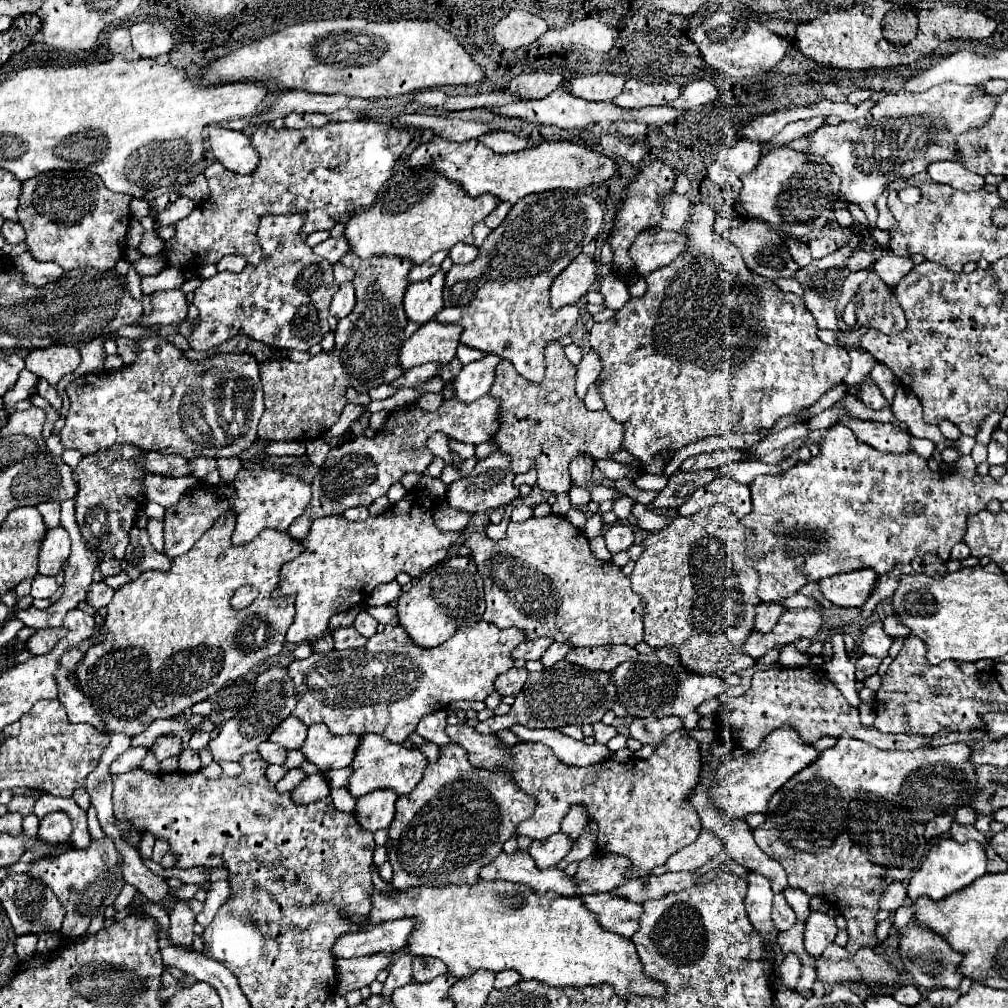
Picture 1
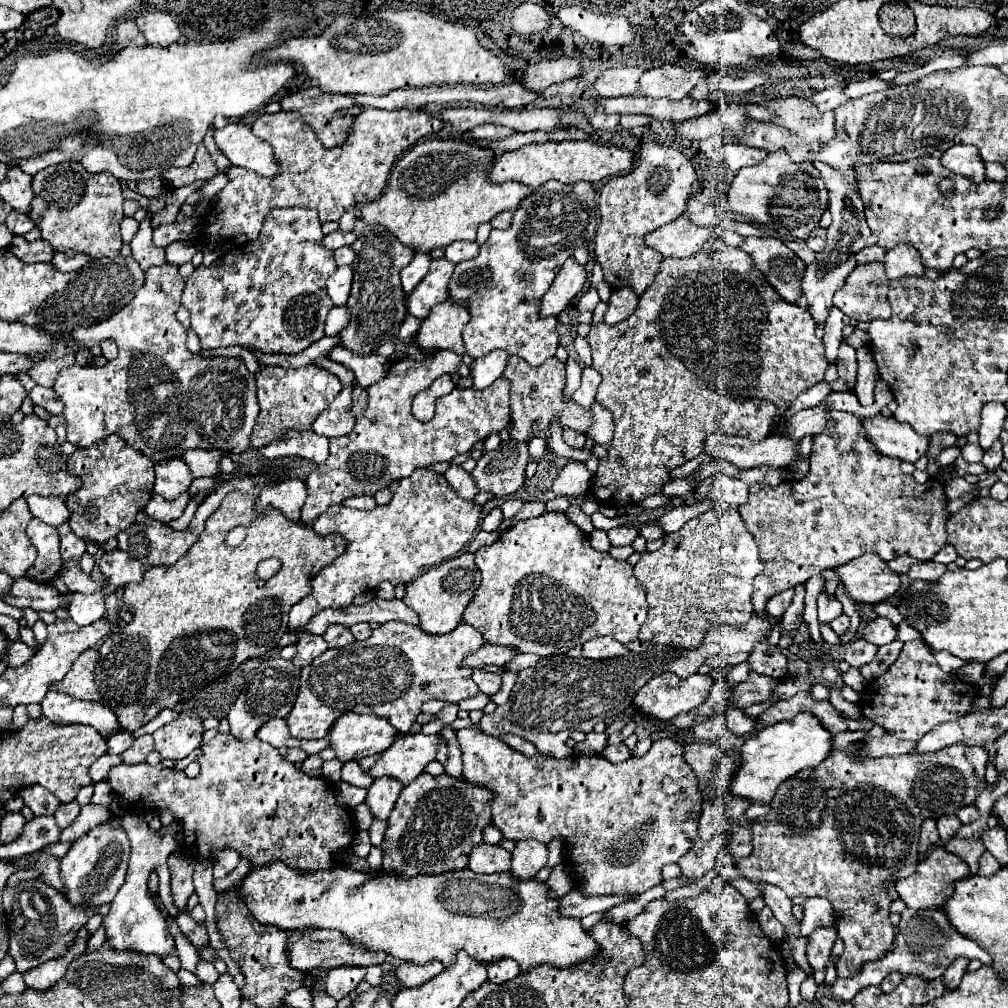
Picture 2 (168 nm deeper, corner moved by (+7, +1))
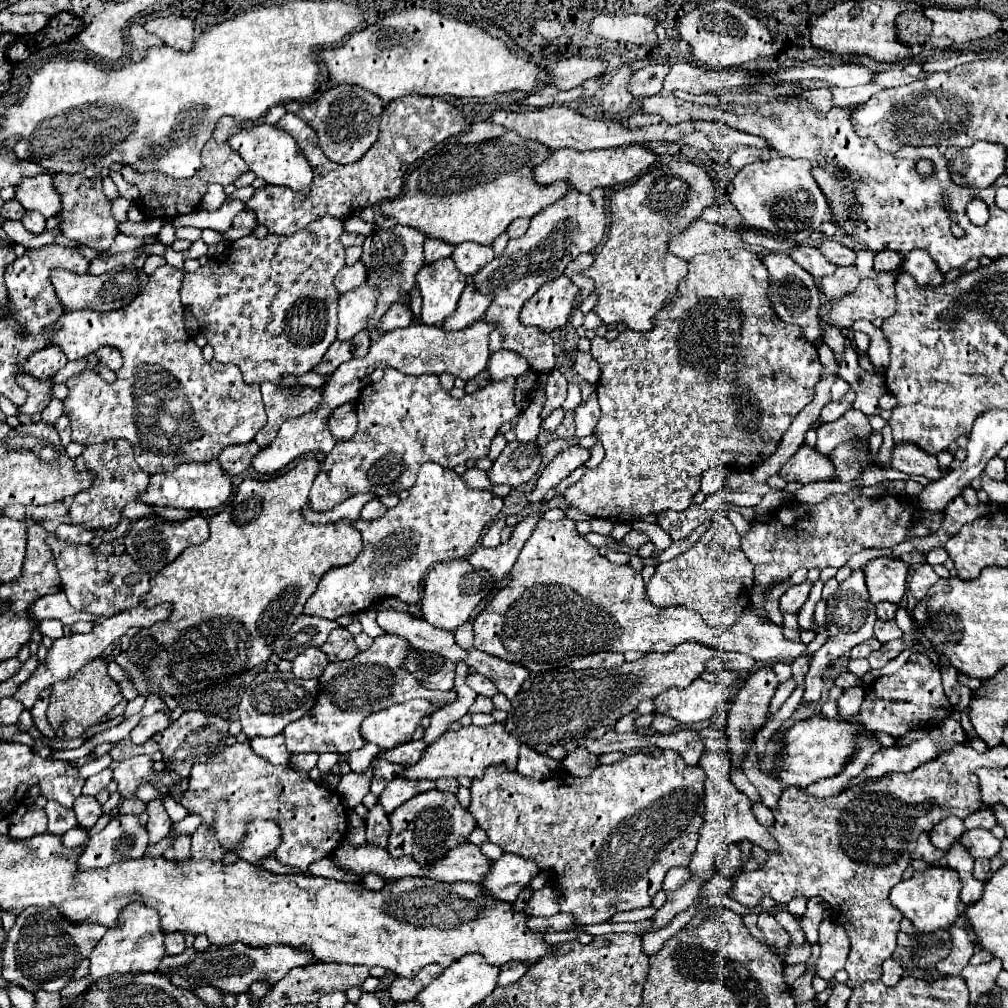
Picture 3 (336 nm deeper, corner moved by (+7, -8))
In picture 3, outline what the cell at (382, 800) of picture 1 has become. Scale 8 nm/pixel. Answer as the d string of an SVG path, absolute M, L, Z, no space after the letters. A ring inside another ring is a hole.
M396 777L394 781L390 781L386 785L384 793L380 795L380 805L384 807L386 813L392 813L392 809L400 807L408 799L412 799L414 795L430 791L430 789L436 789L436 781L416 781L416 779Z

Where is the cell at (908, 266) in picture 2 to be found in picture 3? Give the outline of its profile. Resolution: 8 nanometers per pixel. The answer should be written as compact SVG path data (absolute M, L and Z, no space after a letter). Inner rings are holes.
M916 249L904 257L902 265L904 273L910 273L918 285L942 285L944 283L944 273L940 273L936 261L928 257L922 249Z

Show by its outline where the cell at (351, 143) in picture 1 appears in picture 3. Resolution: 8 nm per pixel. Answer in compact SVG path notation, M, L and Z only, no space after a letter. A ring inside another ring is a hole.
M420 93L398 97L396 101L390 101L390 105L382 115L382 131L378 135L378 141L368 149L368 153L364 153L360 161L352 165L340 165L330 161L318 147L316 131L308 123L304 123L304 119L300 119L298 115L286 113L286 117L282 117L278 127L288 131L294 139L298 139L298 145L302 147L306 159L314 167L314 179L302 191L292 191L288 187L276 187L276 185L258 189L256 195L246 203L246 209L254 209L256 221L260 225L266 225L270 233L292 235L294 231L304 229L306 225L324 215L344 219L348 215L354 215L362 207L376 205L384 199L396 199L398 195L402 195L408 167L416 159L420 159L426 151L430 151L434 145L464 131L466 119L458 107L450 105L442 97L420 95Z

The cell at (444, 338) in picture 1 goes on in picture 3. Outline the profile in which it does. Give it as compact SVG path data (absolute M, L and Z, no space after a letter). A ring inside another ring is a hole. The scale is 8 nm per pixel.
M466 285L462 299L458 303L458 309L454 311L454 315L450 315L444 321L442 327L452 331L452 329L464 329L472 325L472 321L478 321L486 313L490 303L492 303L492 295L482 295L476 287Z

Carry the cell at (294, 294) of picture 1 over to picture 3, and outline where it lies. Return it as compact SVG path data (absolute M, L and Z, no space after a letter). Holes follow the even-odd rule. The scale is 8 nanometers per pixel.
M320 217L320 221L314 221L310 223L306 229L302 231L296 231L294 235L266 235L266 237L256 237L254 233L238 239L238 241L232 241L226 251L218 257L210 257L210 261L206 265L202 265L198 271L194 273L186 273L184 275L184 281L182 281L182 289L180 289L180 297L182 297L182 305L188 307L194 317L198 319L200 323L200 333L208 339L208 345L212 345L214 349L214 359L220 361L220 363L232 363L236 367L240 367L242 375L244 375L244 381L248 385L262 385L266 381L278 385L278 387L284 387L284 389L292 389L290 393L296 395L296 389L300 389L304 383L294 383L294 385L282 385L280 381L290 375L290 377L300 377L308 371L312 371L324 357L324 353L328 351L328 347L336 341L336 313L338 313L338 293L336 293L336 287L334 287L334 277L336 273L344 267L344 245L340 243L340 235L344 233L344 221L336 219L336 217Z

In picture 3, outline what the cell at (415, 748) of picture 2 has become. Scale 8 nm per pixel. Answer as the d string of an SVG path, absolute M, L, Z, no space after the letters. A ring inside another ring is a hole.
M492 723L488 727L460 727L458 731L448 731L444 733L438 741L428 745L424 751L422 759L416 765L408 765L404 773L398 777L416 777L416 779L440 779L440 777L482 777L488 767L494 765L504 765L506 769L514 771L516 761L518 761L518 747L520 741L512 737L506 729L504 723Z

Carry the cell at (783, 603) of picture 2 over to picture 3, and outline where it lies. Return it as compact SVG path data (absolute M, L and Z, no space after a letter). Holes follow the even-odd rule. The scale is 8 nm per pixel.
M804 581L800 585L792 585L780 599L780 611L782 613L798 613L810 595L810 589L812 589L810 581Z

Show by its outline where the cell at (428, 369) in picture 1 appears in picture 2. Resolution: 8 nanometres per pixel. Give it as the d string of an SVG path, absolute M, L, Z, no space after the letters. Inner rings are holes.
M440 350L422 362L402 358L390 366L380 382L368 388L366 414L356 420L350 434L330 440L328 460L314 466L306 478L308 498L300 516L304 526L310 526L328 506L342 504L350 496L374 496L378 490L388 488L392 480L402 480L416 468L448 462L458 454L470 452L478 442L508 426L510 382L506 378L498 378L484 390L454 388L454 392L436 400L436 414L426 424L412 416L410 406L414 396L428 390L438 376L458 370L458 362L458 354L452 350Z

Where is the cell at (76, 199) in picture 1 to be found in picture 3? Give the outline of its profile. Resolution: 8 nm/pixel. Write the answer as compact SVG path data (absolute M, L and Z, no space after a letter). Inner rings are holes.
M56 173L54 175L54 185L62 195L62 231L68 239L94 247L94 249L108 249L114 243L114 237L118 235L118 223L112 217L110 211L110 201L102 193L102 177L84 177L80 173L76 175L66 175L66 173Z

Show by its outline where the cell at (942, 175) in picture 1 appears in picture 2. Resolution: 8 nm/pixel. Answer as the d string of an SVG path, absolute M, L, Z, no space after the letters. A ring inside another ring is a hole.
M954 144L948 150L944 150L940 162L944 164L944 168L968 176L968 180L972 180L974 184L980 184L986 180L984 176L984 162L978 156L976 146L962 146L962 144Z

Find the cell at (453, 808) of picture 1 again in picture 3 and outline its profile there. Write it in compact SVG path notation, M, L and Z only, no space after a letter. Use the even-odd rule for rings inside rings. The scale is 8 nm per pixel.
M426 791L404 805L400 809L394 809L390 815L390 837L388 837L388 851L392 857L410 855L420 865L428 865L440 857L444 857L452 847L468 841L468 835L476 827L476 821L470 811L462 809L454 793L444 791Z

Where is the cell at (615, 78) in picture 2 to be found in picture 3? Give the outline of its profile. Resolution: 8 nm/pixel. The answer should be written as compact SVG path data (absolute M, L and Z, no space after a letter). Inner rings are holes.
M648 65L634 73L630 81L630 91L634 97L652 97L658 95L664 83L664 77L668 75L666 65Z

